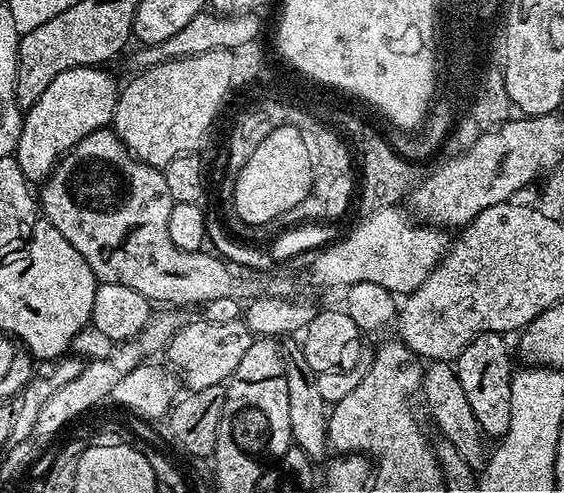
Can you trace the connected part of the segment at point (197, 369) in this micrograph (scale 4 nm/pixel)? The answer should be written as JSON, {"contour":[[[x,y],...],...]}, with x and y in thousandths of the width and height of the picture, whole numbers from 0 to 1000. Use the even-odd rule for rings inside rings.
{"contour":[[[426,645],[401,655],[378,655],[351,647],[319,661],[300,690],[293,710],[294,724],[321,753],[340,793],[371,787],[374,781],[397,779],[431,732],[433,718],[449,698],[450,680]]]}

